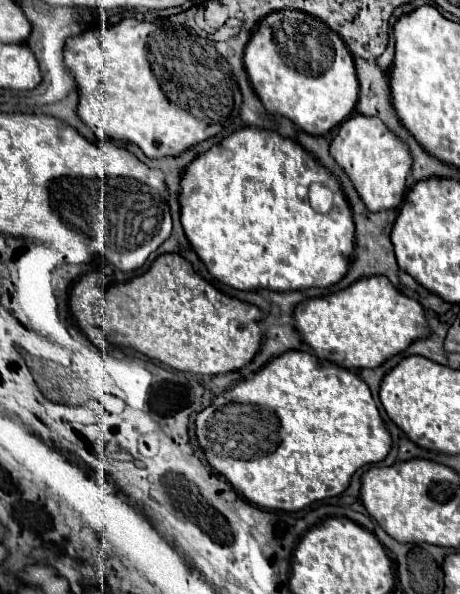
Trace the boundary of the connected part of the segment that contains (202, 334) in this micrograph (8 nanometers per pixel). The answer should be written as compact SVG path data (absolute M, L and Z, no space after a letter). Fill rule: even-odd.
M164 254L142 276L108 286L100 304L100 328L112 342L134 348L148 358L156 358L184 372L206 376L234 372L246 366L262 344L260 308L228 296L224 304L222 294L212 290L212 286L194 272L192 264L178 254ZM150 314L154 320L152 328L148 324Z

